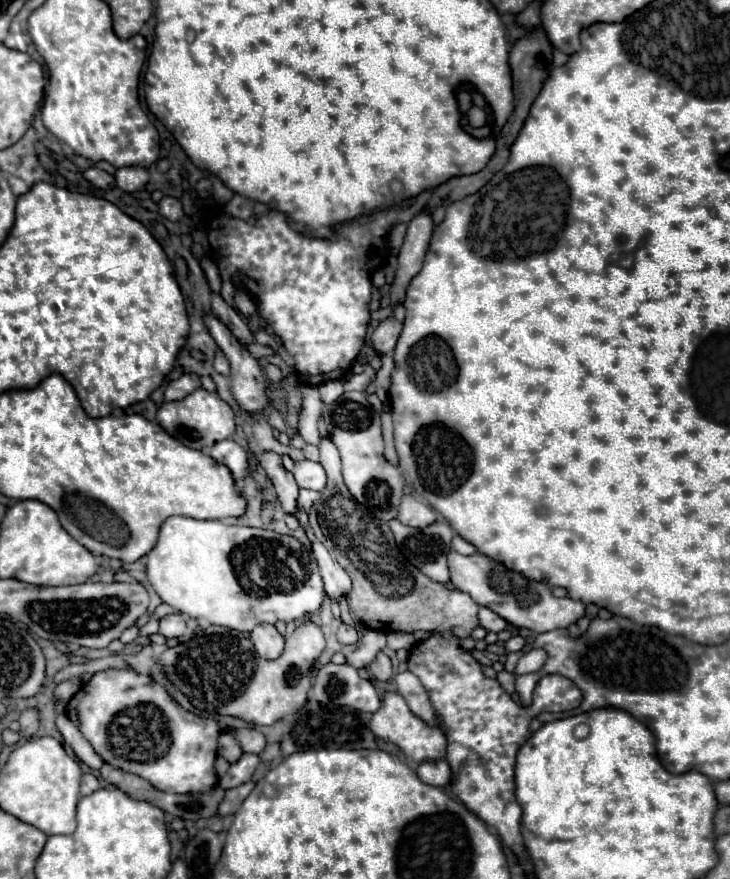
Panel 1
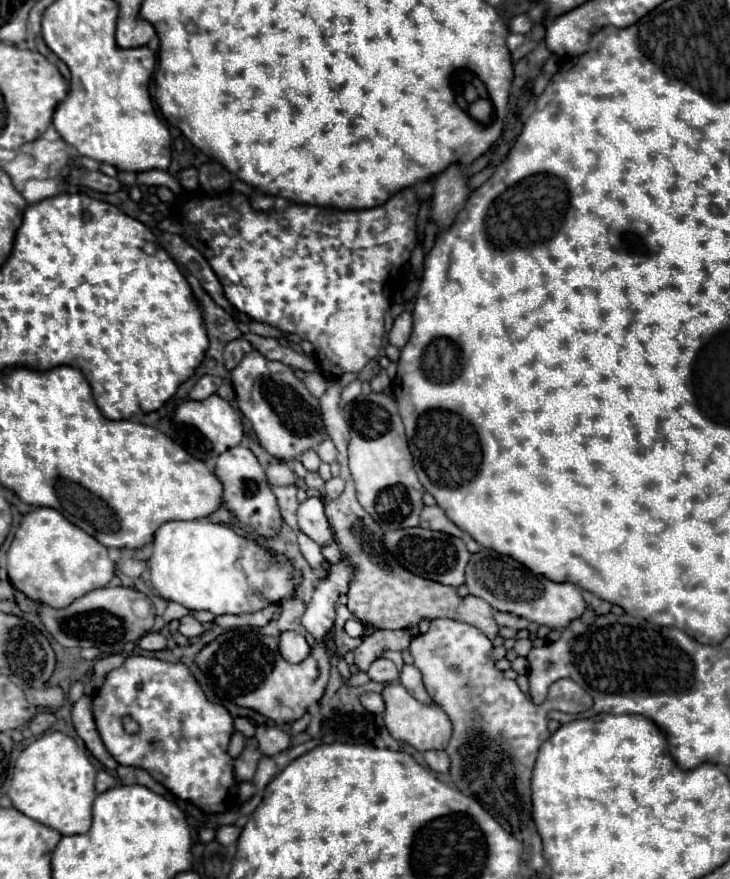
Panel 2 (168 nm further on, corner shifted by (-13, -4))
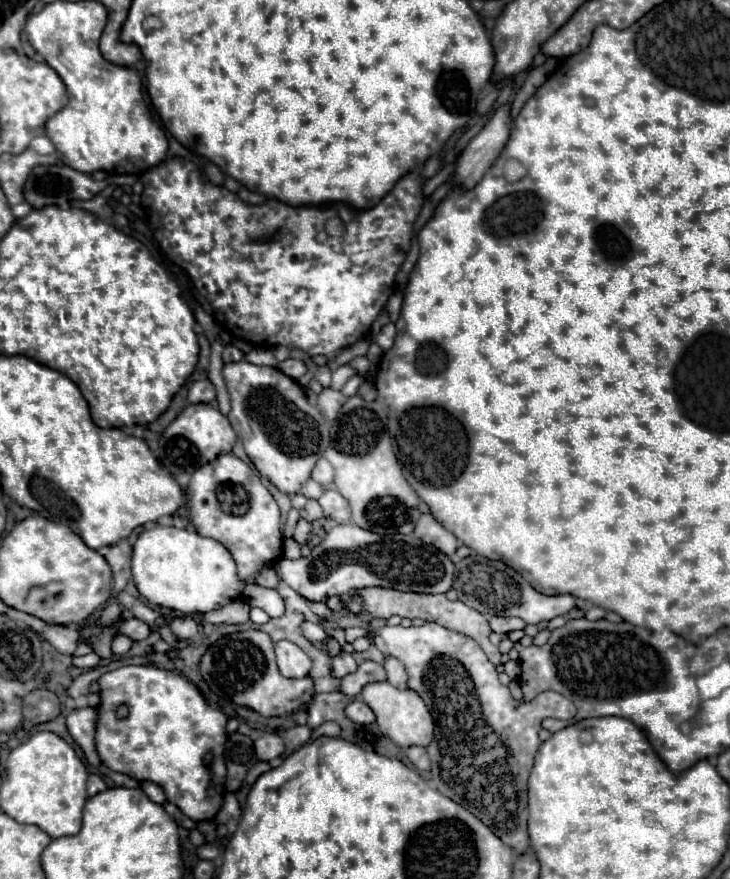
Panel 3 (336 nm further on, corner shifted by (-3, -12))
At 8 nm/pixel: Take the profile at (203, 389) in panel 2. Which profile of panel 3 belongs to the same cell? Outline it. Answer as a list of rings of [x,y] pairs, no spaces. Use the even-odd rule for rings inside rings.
[[[211,380],[193,382],[191,388],[189,388],[187,400],[189,400],[191,404],[197,404],[197,402],[211,402],[211,400],[215,400],[215,386],[211,384]]]

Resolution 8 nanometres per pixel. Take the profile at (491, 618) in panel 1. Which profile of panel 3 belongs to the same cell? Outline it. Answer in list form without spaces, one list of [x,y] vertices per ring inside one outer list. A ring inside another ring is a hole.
[[[495,616],[489,620],[491,624],[491,630],[493,632],[499,632],[499,634],[507,634],[511,630],[523,630],[525,628],[525,622],[521,618],[501,618],[501,616]]]

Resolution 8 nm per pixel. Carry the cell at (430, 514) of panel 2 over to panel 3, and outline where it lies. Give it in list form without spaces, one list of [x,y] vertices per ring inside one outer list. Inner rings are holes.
[[[421,514],[421,518],[415,524],[415,536],[421,538],[425,544],[431,544],[435,548],[439,548],[441,552],[445,552],[447,556],[453,556],[455,550],[459,548],[459,540],[445,530],[431,514]]]

